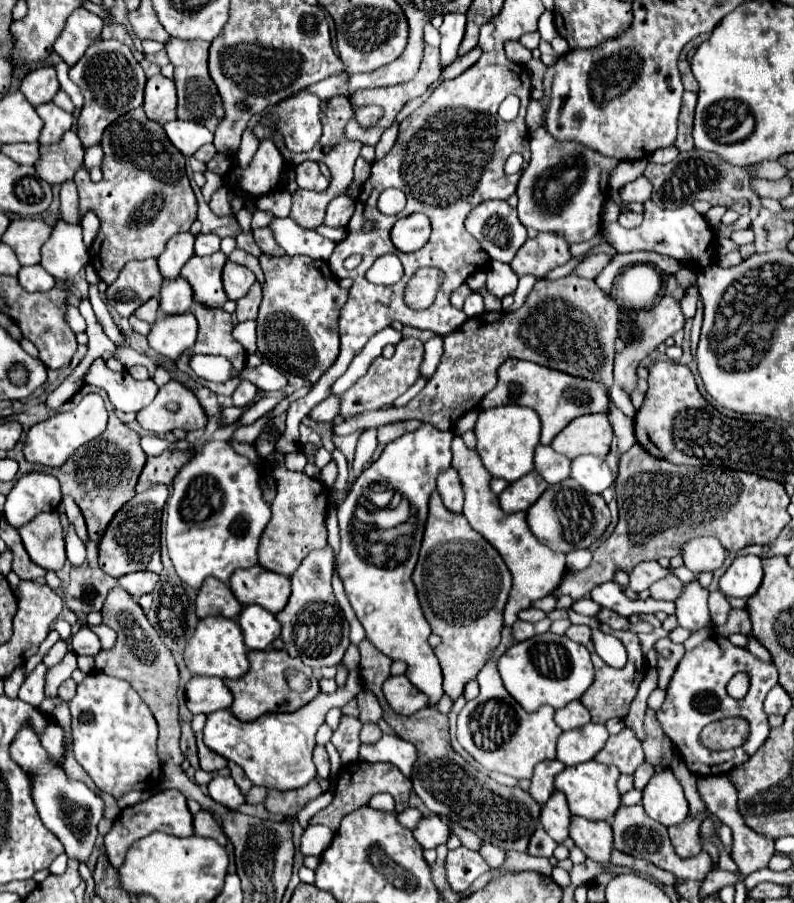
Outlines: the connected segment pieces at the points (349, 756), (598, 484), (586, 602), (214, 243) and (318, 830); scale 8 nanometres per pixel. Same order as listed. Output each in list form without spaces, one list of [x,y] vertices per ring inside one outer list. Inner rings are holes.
[[[343,715],[337,731],[333,731],[331,743],[339,751],[343,765],[359,759],[359,745],[361,745],[359,731],[361,731],[361,721],[357,717],[349,717],[349,715]]]
[[[579,455],[577,459],[573,459],[571,477],[589,493],[603,493],[615,481],[605,459],[595,455]]]
[[[583,598],[573,603],[571,608],[582,615],[595,617],[601,607],[592,599]]]
[[[209,233],[209,235],[197,235],[197,241],[195,241],[195,255],[199,257],[205,257],[205,255],[213,255],[219,251],[219,243],[221,243],[221,237]]]
[[[309,825],[300,840],[300,851],[303,855],[321,855],[321,851],[328,847],[335,833],[324,825]]]

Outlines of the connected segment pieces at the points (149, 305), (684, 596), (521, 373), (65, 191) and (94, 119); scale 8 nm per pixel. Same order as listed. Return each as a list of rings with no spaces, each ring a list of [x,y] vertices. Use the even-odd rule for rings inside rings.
[[[151,299],[151,301],[147,301],[145,305],[141,305],[133,315],[137,317],[137,319],[141,319],[141,321],[147,321],[147,323],[153,323],[153,321],[157,321],[159,319],[159,301],[157,299]]]
[[[699,581],[683,583],[681,595],[675,601],[675,615],[679,619],[679,625],[697,631],[709,623],[709,609],[707,609],[707,597],[709,591],[699,585]]]
[[[507,359],[497,371],[497,385],[491,393],[485,395],[481,401],[481,409],[491,409],[499,405],[525,405],[537,411],[541,419],[541,443],[549,445],[551,439],[579,415],[587,413],[603,413],[607,409],[607,395],[595,381],[585,381],[577,377],[569,377],[565,373],[557,373],[553,369],[539,367],[537,363],[521,361],[521,359]]]
[[[65,181],[61,185],[61,215],[69,223],[79,223],[77,213],[77,187],[73,181]]]
[[[95,41],[85,55],[71,67],[69,71],[71,81],[81,89],[85,97],[85,105],[79,115],[79,129],[77,135],[85,149],[97,145],[101,141],[101,135],[109,123],[113,123],[117,117],[129,113],[131,109],[137,109],[143,105],[143,93],[145,93],[145,71],[139,61],[135,61],[133,53],[127,45],[119,41]]]

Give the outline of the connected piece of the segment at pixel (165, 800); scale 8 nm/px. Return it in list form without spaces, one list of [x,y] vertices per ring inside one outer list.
[[[167,789],[167,791],[161,791],[153,797],[149,797],[147,801],[141,801],[137,805],[131,805],[131,807],[125,807],[119,817],[113,821],[113,827],[111,831],[105,835],[105,851],[107,851],[107,857],[111,861],[111,865],[119,867],[125,859],[125,853],[127,849],[141,837],[153,833],[153,831],[161,831],[161,833],[167,833],[167,835],[175,835],[175,837],[189,837],[193,835],[193,823],[191,823],[193,815],[189,813],[187,805],[185,805],[185,797],[181,791],[177,789]]]

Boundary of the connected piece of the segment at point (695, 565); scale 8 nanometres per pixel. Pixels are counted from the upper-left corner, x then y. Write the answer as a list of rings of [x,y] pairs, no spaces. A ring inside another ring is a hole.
[[[713,537],[693,539],[683,549],[685,567],[691,569],[695,575],[703,571],[717,571],[725,561],[723,545]]]

